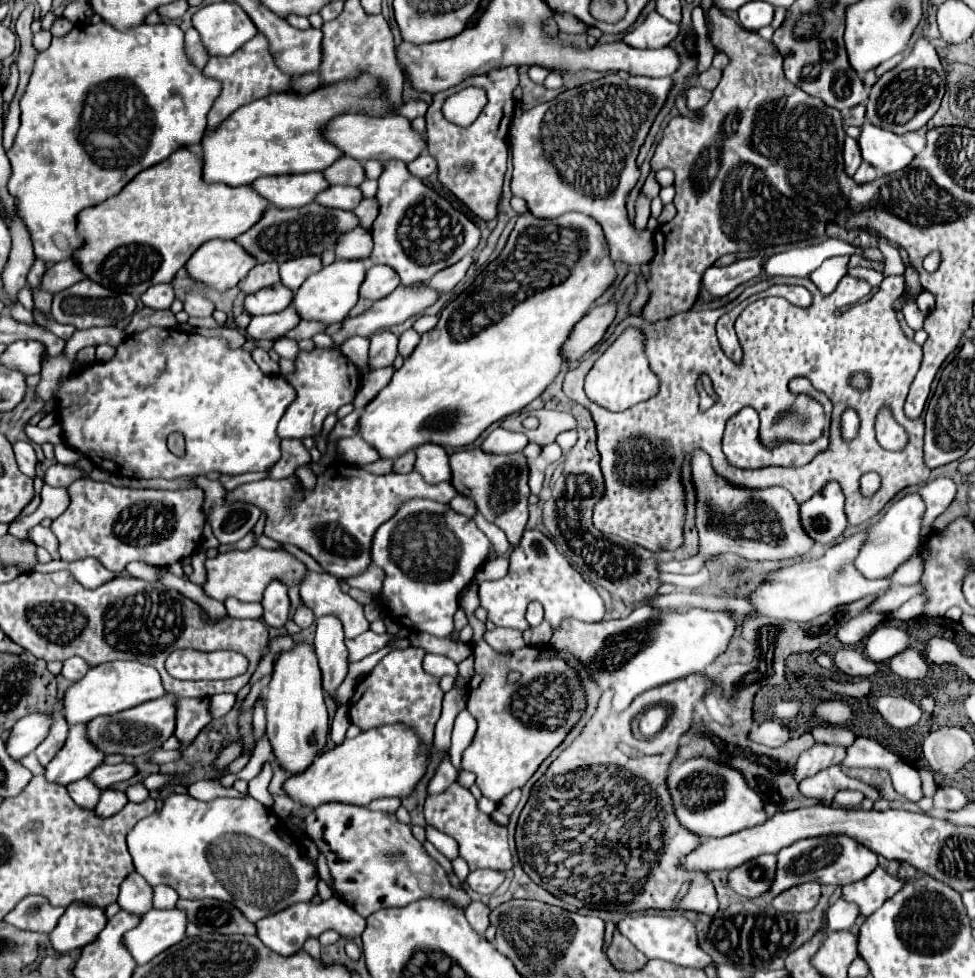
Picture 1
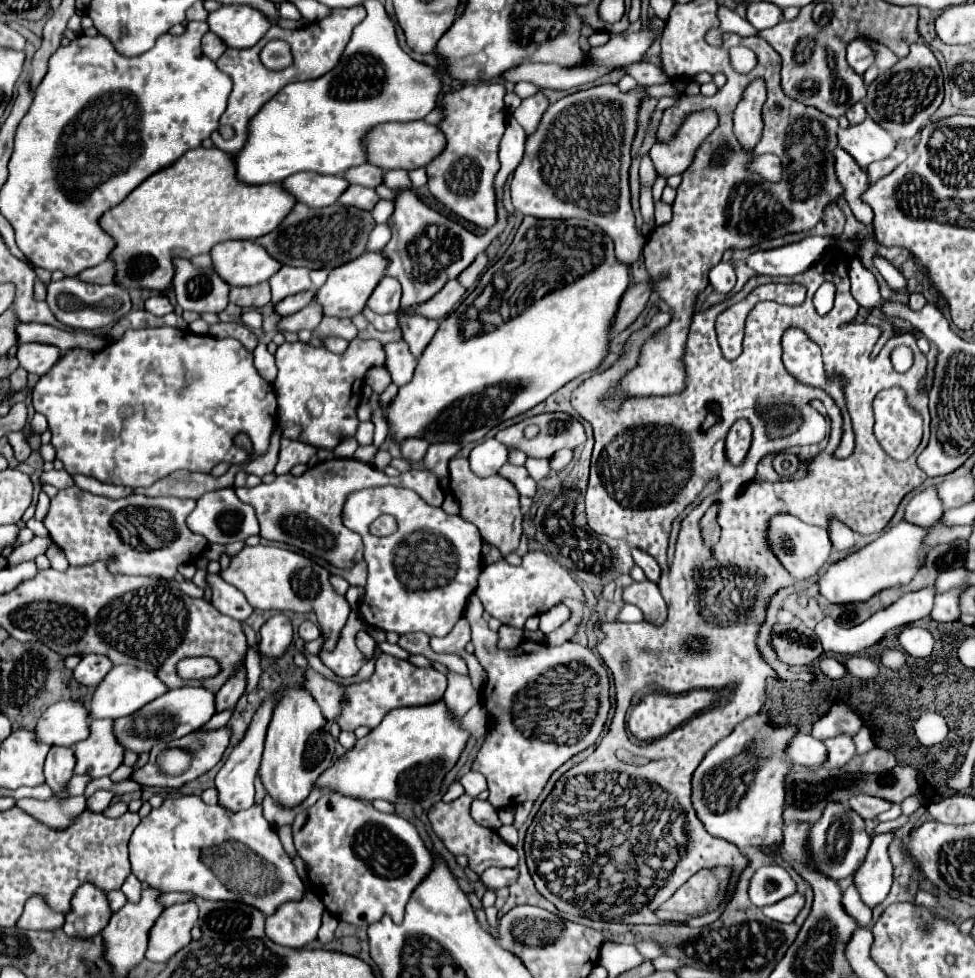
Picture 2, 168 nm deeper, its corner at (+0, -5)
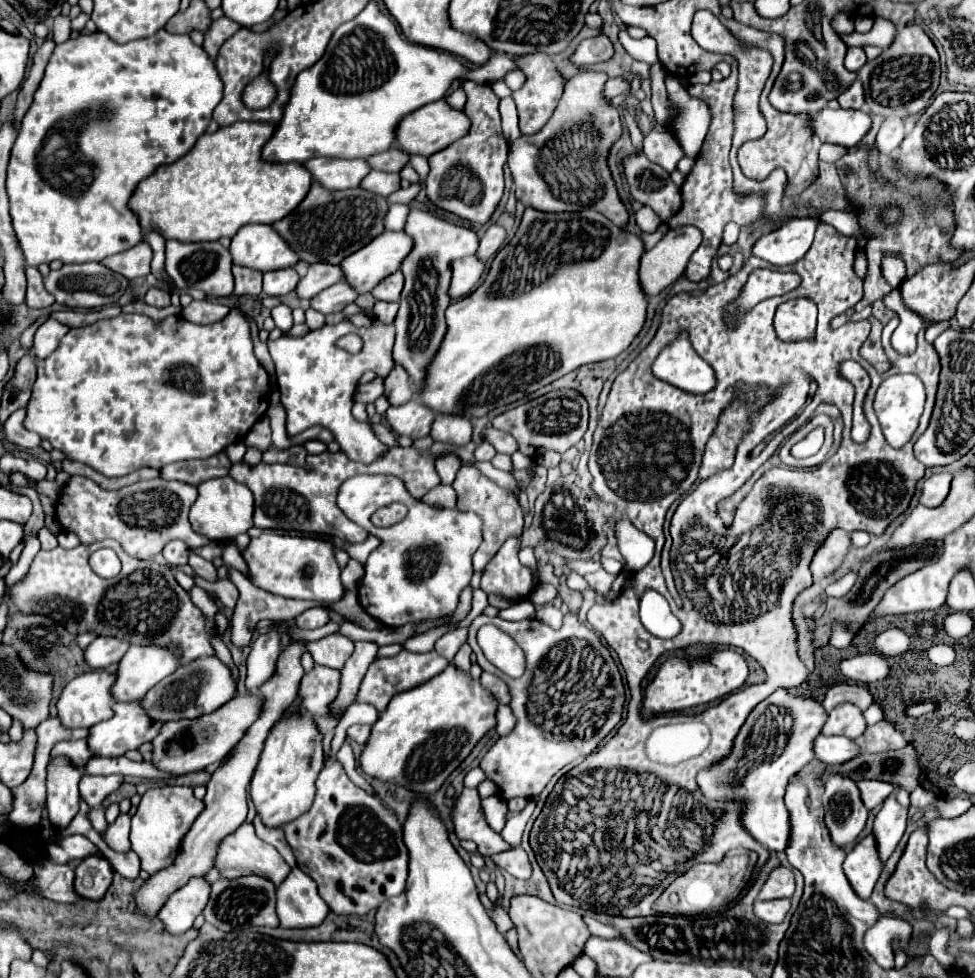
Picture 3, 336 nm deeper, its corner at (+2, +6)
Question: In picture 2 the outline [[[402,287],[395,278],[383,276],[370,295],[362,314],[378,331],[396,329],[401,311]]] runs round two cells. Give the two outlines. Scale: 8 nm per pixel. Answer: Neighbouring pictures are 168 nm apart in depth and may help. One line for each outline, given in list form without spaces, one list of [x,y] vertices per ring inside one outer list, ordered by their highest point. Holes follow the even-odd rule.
[[[383,276],[380,283],[370,295],[366,306],[378,314],[399,314],[402,287],[395,278]]]
[[[365,306],[362,310],[362,314],[375,329],[378,329],[378,331],[392,331],[398,326],[399,314],[374,313],[368,306]]]

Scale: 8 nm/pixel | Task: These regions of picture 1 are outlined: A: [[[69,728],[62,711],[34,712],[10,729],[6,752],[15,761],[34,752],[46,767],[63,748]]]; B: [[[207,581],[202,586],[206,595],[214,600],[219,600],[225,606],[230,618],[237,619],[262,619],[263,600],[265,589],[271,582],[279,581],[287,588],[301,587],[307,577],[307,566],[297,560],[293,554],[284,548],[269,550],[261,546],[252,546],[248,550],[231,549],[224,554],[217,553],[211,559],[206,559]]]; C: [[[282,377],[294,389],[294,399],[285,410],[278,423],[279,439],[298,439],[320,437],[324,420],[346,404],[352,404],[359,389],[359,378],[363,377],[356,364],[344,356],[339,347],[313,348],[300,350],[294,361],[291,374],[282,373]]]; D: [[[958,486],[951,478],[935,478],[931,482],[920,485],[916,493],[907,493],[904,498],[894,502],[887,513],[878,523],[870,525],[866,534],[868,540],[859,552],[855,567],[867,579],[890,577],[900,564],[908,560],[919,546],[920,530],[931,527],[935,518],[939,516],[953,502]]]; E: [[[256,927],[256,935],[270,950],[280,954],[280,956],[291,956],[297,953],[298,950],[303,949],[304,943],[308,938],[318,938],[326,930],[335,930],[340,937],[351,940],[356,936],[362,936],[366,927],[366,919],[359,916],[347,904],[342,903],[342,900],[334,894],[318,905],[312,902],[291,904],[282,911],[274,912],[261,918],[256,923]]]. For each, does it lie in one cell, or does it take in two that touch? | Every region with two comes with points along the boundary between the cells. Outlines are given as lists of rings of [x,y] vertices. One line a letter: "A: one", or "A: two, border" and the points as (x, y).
A: two, border (50, 713), (52, 722), (49, 731), (46, 738), (34, 751)
B: two, border (222, 602), (228, 596), (233, 596), (243, 601), (257, 601), (259, 603)
C: one
D: two, border (918, 492), (925, 507), (921, 523), (923, 527)
E: one

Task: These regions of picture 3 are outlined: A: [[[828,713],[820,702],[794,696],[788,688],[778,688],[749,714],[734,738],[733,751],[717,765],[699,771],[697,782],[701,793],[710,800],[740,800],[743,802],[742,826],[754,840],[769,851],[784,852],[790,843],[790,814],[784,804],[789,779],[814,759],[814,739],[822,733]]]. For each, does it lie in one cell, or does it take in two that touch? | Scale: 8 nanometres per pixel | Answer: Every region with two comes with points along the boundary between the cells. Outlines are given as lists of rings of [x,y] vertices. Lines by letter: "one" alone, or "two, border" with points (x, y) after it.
A: one

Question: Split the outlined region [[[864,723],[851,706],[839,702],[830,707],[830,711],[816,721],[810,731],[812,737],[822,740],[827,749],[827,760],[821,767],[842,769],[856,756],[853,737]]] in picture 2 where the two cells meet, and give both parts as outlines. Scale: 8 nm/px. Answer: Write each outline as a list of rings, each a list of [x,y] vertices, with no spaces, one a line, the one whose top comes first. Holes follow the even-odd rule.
[[[839,702],[832,705],[830,711],[815,722],[810,734],[817,740],[838,737],[840,734],[849,734],[853,738],[862,726],[864,723],[851,706]]]
[[[840,734],[838,737],[822,740],[827,749],[827,760],[821,767],[827,769],[842,769],[848,761],[856,756],[856,747],[849,734]]]

